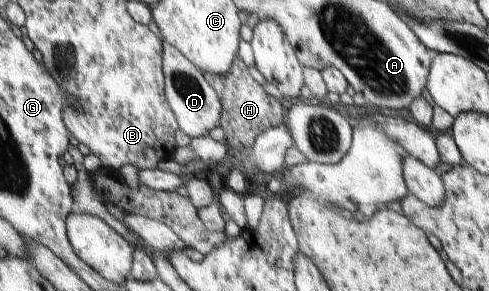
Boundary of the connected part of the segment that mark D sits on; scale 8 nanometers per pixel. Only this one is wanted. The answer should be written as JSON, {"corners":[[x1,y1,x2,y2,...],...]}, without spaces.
{"corners":[[163,41,163,70,166,78,166,96,179,122,180,129,191,138,209,134,215,126,221,126,224,105,222,97,206,78,206,73,195,66,173,44]]}

